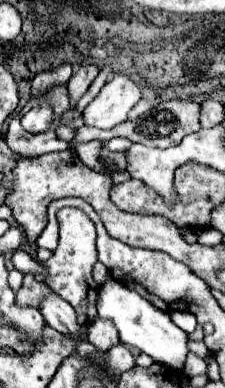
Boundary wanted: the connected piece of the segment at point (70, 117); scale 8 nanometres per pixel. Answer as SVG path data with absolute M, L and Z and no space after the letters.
M70 108L70 110L66 110L64 114L62 114L62 118L60 118L60 124L66 124L66 126L70 126L70 128L78 128L80 124L82 124L82 118L80 118L80 112L76 110L76 108Z

